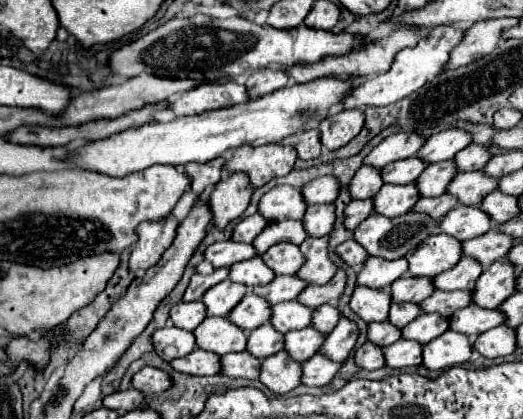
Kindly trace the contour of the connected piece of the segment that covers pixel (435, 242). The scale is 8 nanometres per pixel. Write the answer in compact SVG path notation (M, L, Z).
M437 234L425 238L415 252L409 250L405 254L409 262L409 274L411 276L425 276L433 278L449 268L453 268L461 258L461 244L453 242L447 234Z

